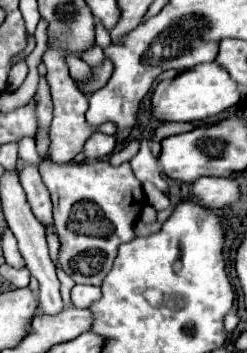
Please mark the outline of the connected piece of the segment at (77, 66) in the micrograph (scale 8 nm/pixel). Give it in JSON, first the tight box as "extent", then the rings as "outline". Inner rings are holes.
{"extent":[68,56,92,82],"outline":[[[72,56],[72,58],[68,60],[68,68],[70,68],[70,74],[72,74],[72,78],[74,78],[76,82],[88,82],[88,80],[92,78],[90,66],[88,66],[84,60],[76,58],[76,56]]]}

